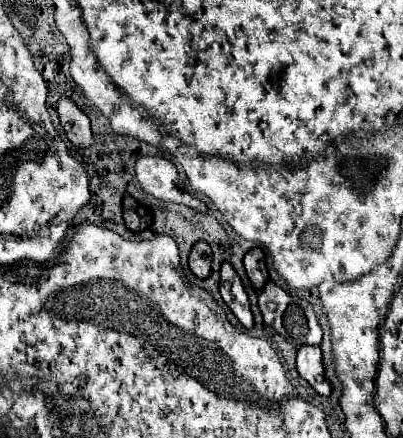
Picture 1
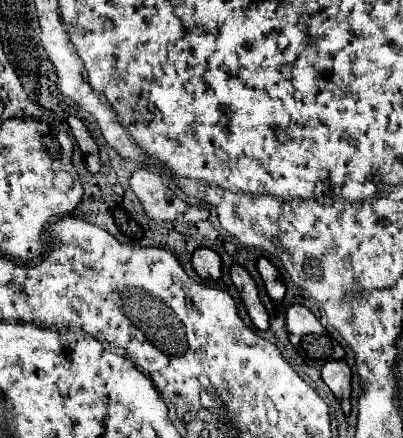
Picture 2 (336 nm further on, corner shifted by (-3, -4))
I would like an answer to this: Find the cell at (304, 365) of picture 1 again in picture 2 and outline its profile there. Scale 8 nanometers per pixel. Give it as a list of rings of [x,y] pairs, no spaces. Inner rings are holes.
[[[326,362],[322,366],[322,382],[332,390],[344,414],[350,414],[350,368],[346,362]]]

